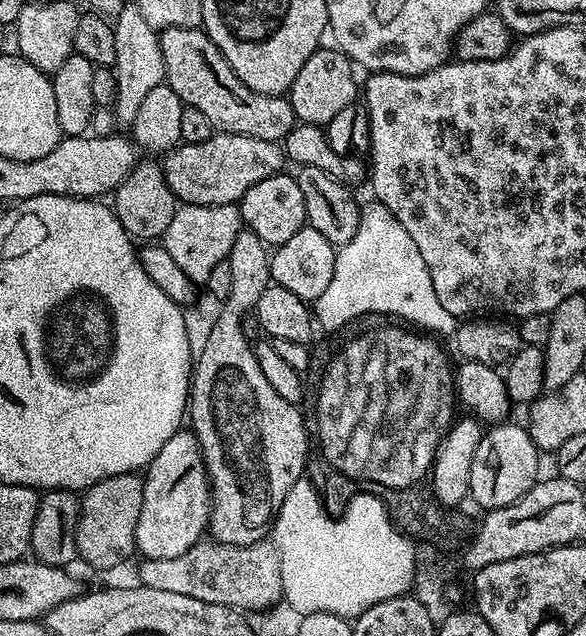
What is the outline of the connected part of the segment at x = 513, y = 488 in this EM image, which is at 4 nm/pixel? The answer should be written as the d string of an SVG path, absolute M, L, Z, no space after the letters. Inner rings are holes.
M499 422L493 425L476 446L476 458L472 458L472 482L470 483L469 499L475 500L482 507L482 510L503 508L516 502L540 479L540 473L538 473L540 453L537 446L532 442L529 431L523 425L521 428L518 424L510 423Z

